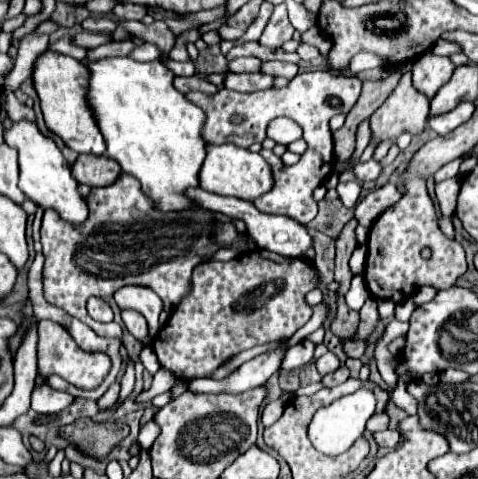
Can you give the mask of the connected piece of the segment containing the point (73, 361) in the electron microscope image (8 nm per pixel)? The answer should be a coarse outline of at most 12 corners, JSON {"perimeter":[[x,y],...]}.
{"perimeter":[[39,321],[39,363],[79,389],[95,389],[111,361],[87,355],[59,323]]}

